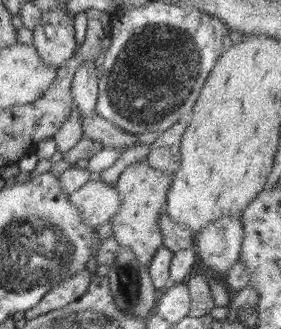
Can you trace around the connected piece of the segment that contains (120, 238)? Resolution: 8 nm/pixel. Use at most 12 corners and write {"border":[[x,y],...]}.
{"border":[[132,163],[114,188],[115,243],[149,266],[163,245],[159,218],[173,182]]}

